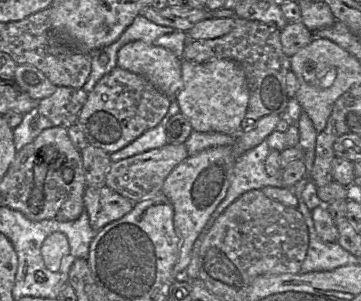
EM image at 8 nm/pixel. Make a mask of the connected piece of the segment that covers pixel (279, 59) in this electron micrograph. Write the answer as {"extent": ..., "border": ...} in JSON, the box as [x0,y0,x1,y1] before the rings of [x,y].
{"extent":[183,17,290,132],"border":[[[238,17],[235,19],[235,27],[222,37],[189,41],[183,50],[183,59],[192,63],[226,59],[234,61],[242,67],[249,90],[247,111],[239,129],[239,132],[244,132],[252,128],[264,116],[285,114],[289,100],[285,77],[290,71],[290,57],[282,50],[278,29],[259,21]]]}

